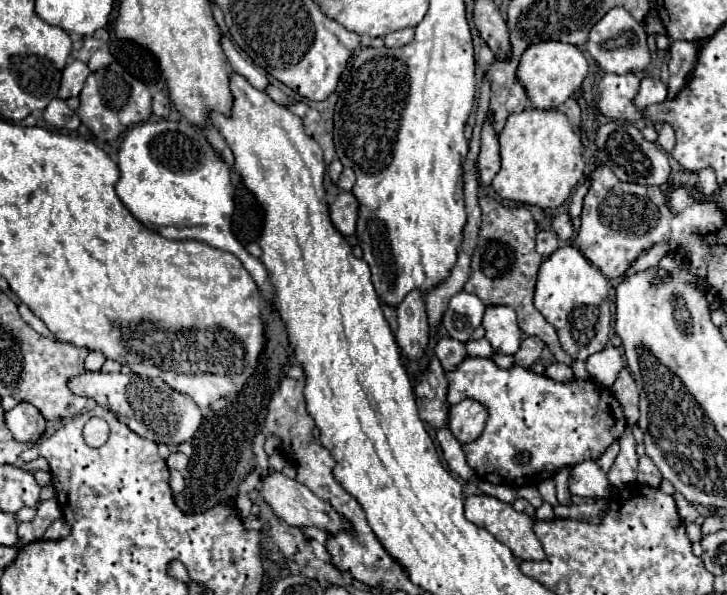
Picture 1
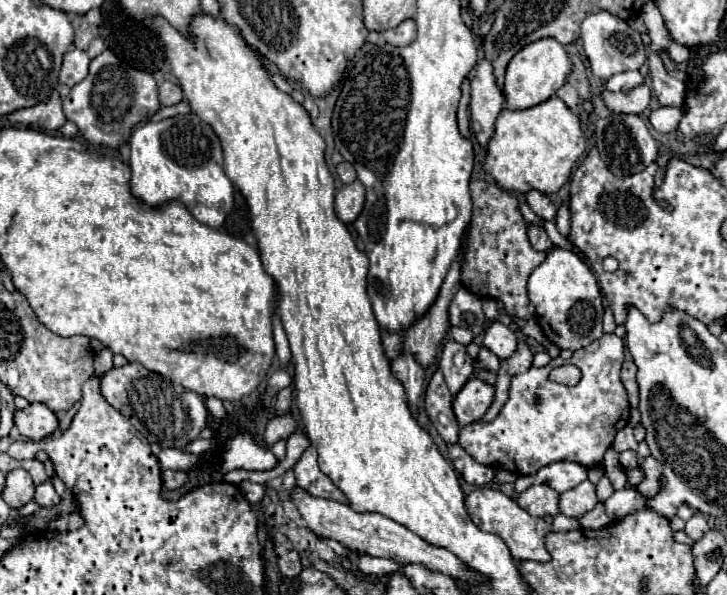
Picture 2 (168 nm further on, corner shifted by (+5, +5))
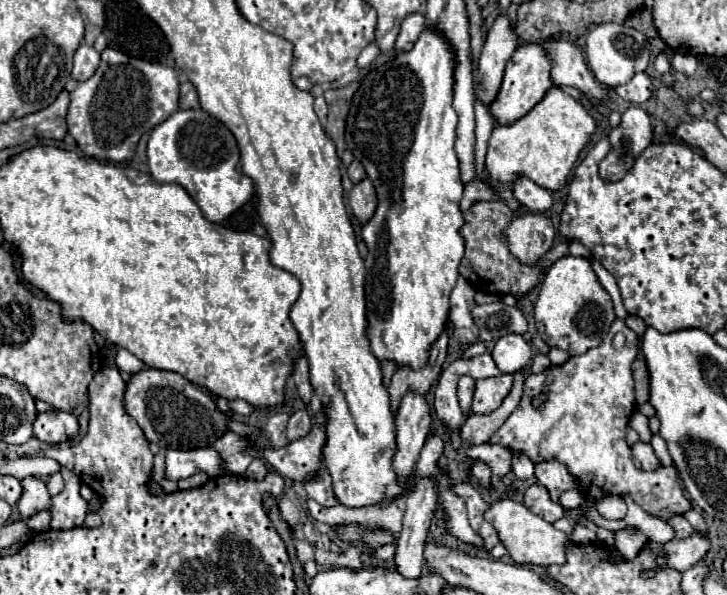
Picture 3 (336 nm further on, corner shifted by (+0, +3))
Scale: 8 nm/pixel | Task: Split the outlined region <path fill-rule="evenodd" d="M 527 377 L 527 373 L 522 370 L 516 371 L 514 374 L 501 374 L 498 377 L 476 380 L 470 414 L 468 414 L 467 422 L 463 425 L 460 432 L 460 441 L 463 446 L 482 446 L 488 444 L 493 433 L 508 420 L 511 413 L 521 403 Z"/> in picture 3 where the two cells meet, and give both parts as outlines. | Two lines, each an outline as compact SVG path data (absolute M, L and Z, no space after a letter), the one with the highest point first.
M516 371L513 374L511 391L502 404L488 415L468 414L467 422L460 432L460 441L463 446L487 445L489 439L508 420L511 413L517 409L524 396L524 385L527 379L525 371Z
M513 374L476 380L470 414L488 415L495 411L511 391Z

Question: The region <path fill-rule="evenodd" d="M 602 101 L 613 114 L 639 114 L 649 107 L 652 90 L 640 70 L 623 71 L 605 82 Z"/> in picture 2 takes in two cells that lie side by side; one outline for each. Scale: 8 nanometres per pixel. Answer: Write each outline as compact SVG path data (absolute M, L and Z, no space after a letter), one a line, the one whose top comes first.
M640 70L623 71L623 73L617 73L606 80L605 88L608 91L622 91L630 90L632 87L639 86L645 82L645 78L641 75Z
M644 82L630 90L602 91L602 101L613 114L639 114L649 107L652 90L650 83Z

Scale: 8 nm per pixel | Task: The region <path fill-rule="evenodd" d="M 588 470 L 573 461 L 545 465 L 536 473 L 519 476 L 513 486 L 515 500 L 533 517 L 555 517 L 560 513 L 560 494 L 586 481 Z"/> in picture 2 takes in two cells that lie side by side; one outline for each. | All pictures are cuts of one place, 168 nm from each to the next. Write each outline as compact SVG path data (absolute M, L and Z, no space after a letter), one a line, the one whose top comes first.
M573 461L550 463L550 465L545 465L545 467L538 469L536 473L519 476L515 481L513 490L514 493L520 494L522 490L531 487L531 485L545 484L561 494L570 489L574 489L582 481L586 481L588 470Z
M534 484L515 495L515 500L527 513L533 517L544 518L546 515L555 517L560 513L560 494L549 485Z

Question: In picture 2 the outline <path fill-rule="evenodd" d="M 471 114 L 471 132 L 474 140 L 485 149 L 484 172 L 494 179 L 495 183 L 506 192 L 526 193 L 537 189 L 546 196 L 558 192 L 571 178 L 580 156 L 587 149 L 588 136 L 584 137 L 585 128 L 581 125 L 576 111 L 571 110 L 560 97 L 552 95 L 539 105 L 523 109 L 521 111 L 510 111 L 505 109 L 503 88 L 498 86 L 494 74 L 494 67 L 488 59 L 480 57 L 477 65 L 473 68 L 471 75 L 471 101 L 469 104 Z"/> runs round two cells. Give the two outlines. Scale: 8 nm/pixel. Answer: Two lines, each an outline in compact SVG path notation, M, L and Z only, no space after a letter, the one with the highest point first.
M480 57L471 75L471 132L474 140L485 148L494 133L496 118L505 108L503 88L498 86L494 67Z
M555 94L539 105L521 111L510 111L504 108L496 118L494 133L484 148L486 153L483 163L484 172L506 192L526 193L537 189L537 191L545 193L546 196L551 193L555 194L569 182L573 170L580 161L580 156L586 153L589 137L584 137L582 130L585 131L585 128L581 125L576 111L571 110Z

